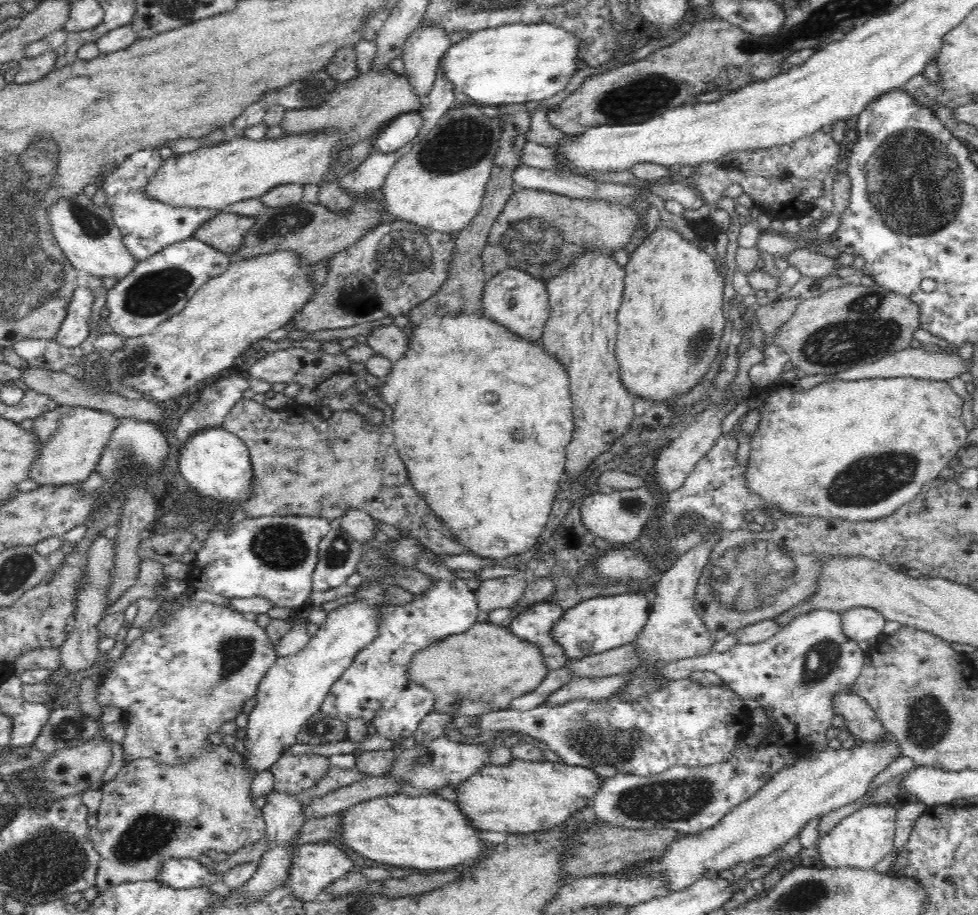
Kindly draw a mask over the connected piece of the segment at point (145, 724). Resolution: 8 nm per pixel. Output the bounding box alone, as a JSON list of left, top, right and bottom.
[97,597,278,766]

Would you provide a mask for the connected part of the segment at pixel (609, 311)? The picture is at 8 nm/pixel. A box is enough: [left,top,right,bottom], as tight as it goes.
[540,249,634,480]

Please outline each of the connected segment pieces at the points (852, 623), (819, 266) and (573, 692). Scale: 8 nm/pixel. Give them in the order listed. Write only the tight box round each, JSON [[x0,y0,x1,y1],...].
[[839,608,887,646],[787,248,854,280],[544,674,630,706]]

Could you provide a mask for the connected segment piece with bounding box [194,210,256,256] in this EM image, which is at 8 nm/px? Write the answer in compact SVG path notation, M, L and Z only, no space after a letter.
M223 210L218 216L206 220L200 226L200 230L196 230L194 237L232 256L240 248L245 234L254 224L256 224L254 217L240 216Z

